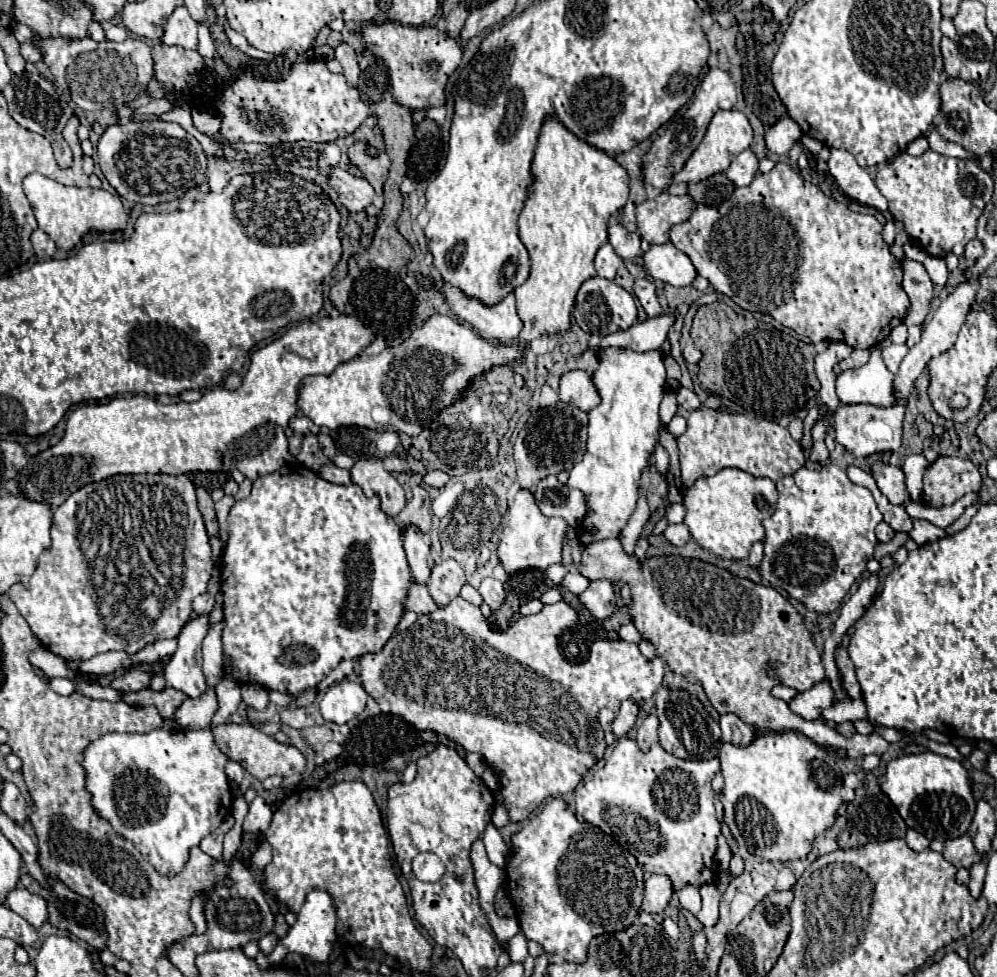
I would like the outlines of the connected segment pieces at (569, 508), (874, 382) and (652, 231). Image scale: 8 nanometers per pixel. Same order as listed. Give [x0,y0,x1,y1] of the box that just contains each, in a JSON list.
[[534,475,588,527],[836,369,894,407],[636,193,696,245]]

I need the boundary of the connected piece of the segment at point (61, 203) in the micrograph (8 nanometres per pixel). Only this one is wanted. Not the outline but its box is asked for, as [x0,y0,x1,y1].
[24,173,128,251]

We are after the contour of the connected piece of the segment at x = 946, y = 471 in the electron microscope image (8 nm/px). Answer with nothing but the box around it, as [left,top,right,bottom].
[922,457,980,507]

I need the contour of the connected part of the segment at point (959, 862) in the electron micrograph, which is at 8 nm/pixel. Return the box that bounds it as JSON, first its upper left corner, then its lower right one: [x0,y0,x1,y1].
[942,833,978,869]

